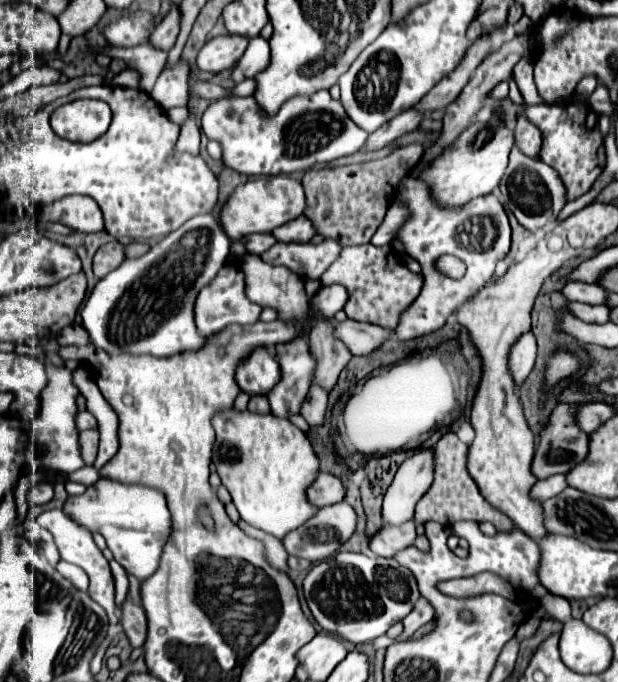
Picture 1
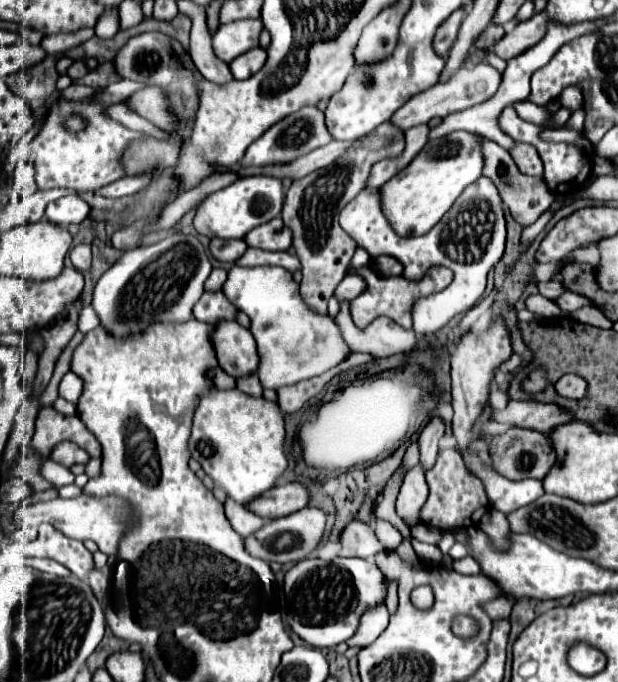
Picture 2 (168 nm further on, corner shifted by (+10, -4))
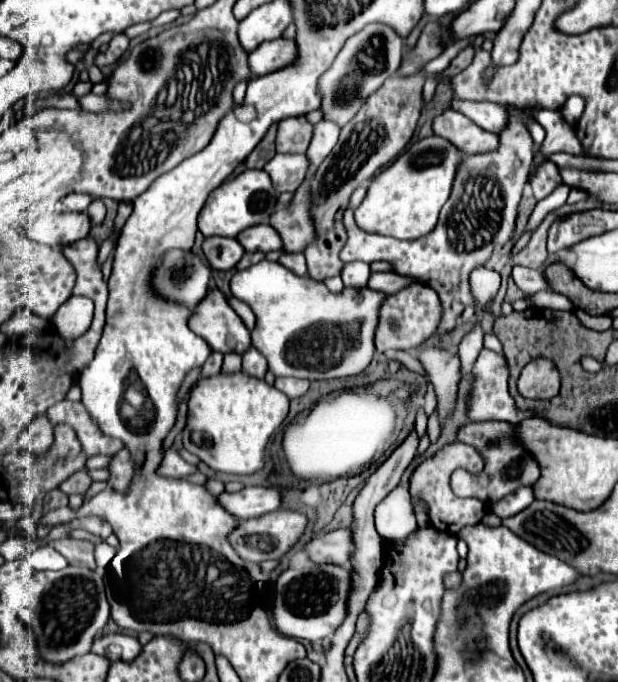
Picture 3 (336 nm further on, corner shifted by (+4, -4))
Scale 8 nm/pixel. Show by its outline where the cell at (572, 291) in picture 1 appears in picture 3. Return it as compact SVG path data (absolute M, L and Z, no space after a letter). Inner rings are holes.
M514 266L512 270L512 278L516 282L516 286L526 292L526 294L536 294L540 290L548 290L546 288L546 278L542 276L542 272L532 270L532 268L524 268L524 266Z

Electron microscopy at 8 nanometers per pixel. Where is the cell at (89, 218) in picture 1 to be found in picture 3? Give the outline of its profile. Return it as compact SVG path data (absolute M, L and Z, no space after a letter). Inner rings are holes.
M68 194L62 198L62 210L64 212L84 212L90 202L92 202L90 194Z

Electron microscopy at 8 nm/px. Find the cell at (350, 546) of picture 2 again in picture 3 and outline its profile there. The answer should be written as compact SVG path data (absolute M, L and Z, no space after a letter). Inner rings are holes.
M350 528L326 532L320 538L312 538L306 544L308 558L316 564L348 564L352 554Z

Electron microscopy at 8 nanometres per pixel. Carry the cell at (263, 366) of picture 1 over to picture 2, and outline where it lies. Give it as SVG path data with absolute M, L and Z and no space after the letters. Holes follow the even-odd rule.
M218 324L216 326L216 354L220 368L232 378L244 378L258 370L260 356L256 342L252 340L250 330L236 324Z

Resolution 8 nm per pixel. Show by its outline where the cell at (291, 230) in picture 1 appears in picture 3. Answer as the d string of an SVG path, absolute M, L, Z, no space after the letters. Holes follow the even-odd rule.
M268 224L246 228L246 232L240 232L236 236L236 240L242 244L242 248L246 252L264 252L264 254L268 254L268 252L282 250L278 232L274 232L274 228L270 228Z

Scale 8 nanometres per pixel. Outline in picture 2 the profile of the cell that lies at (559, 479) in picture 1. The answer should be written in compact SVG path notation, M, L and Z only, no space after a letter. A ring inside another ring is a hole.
M476 454L476 460L472 460L472 464L480 468L476 476L484 482L490 506L504 514L510 514L522 506L528 506L544 494L544 486L540 480L528 478L522 482L512 482L500 476L498 472L494 472L492 466L488 464L488 458L482 454Z

